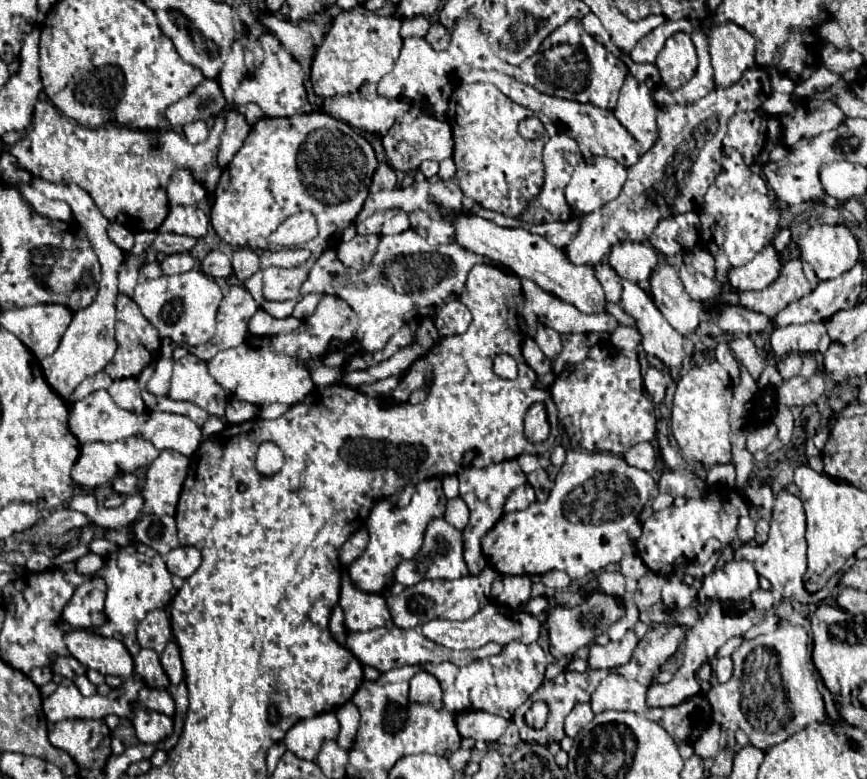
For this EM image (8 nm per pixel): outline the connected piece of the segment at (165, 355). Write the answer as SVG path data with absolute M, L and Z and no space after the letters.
M169 339L163 341L163 351L161 351L161 359L155 363L155 371L149 379L149 387L147 391L153 395L167 395L169 391L169 379L171 379L171 369L173 369L173 343Z

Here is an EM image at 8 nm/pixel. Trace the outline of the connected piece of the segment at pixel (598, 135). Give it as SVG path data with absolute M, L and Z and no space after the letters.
M471 69L471 71L467 71L467 73L461 75L461 81L463 83L477 83L477 81L493 83L513 103L517 103L517 105L521 105L521 107L525 107L529 111L541 111L547 117L555 117L563 127L569 129L569 133L577 141L579 151L583 153L583 157L605 155L605 157L615 159L617 163L623 163L625 167L637 163L639 157L641 157L641 153L637 149L637 143L635 143L635 137L617 121L617 117L613 115L611 109L601 109L601 107L595 107L593 103L577 103L577 101L571 101L571 99L559 99L559 97L545 95L545 93L537 91L535 87L523 85L521 81L517 81L517 79L509 77L509 75L503 75L499 71Z

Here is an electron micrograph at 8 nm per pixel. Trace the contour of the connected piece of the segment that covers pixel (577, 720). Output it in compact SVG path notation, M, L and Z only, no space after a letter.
M581 703L579 707L575 707L565 719L567 737L575 737L583 727L587 727L587 723L591 723L593 717L595 717L595 713L591 711L591 707L587 703Z

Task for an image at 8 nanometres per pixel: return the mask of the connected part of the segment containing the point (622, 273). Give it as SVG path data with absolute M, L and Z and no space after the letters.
M623 241L611 249L609 265L623 279L645 281L655 269L655 253L645 243Z

